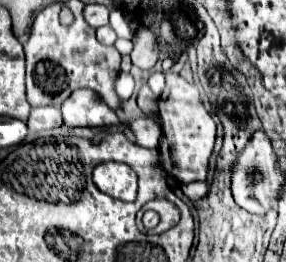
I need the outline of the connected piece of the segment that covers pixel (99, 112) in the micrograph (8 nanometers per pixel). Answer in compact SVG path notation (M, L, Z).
M89 88L75 90L61 106L67 126L111 126L117 114Z

